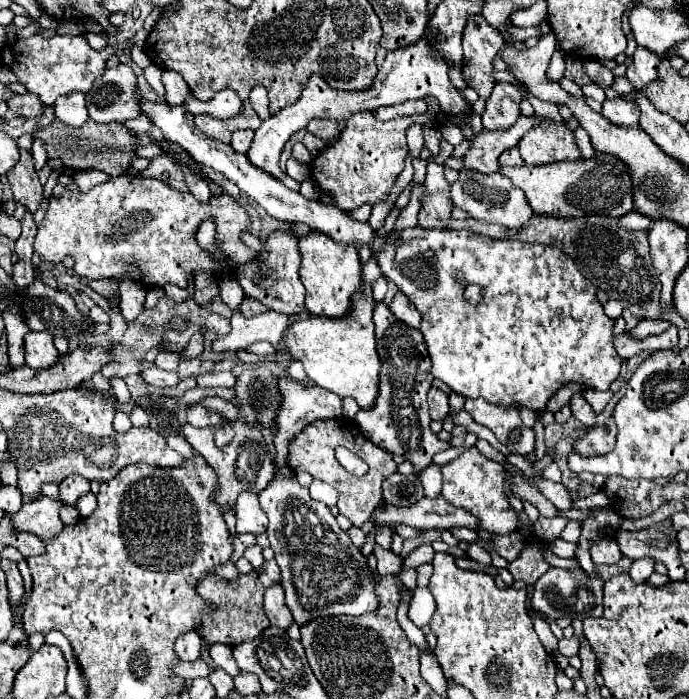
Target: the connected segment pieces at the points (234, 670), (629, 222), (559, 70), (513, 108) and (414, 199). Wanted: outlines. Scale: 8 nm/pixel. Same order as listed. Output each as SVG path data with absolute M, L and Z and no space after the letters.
M213 644L211 648L209 648L209 654L211 654L211 658L215 660L215 664L221 668L221 670L225 670L231 678L235 678L237 674L239 674L239 668L237 668L237 664L235 664L235 660L233 660L233 654L231 654L231 646L225 646L225 644Z
M631 210L631 212L623 214L623 218L619 220L619 224L623 228L629 228L629 230L647 230L649 224L651 224L651 220L645 218L643 214L639 214L637 210Z
M555 52L553 54L553 58L551 58L551 64L549 64L549 68L547 68L547 78L551 78L551 80L561 80L563 78L563 72L565 72L565 56L563 56L563 52Z
M499 82L493 94L487 98L483 112L483 130L505 130L511 128L521 116L521 92L507 82Z
M415 186L415 188L411 190L411 200L409 200L407 208L399 214L399 218L397 218L397 222L395 222L395 230L393 230L393 234L389 236L389 242L395 240L395 232L397 232L397 230L417 224L417 214L419 214L419 208L421 208L421 196L423 196L423 186Z

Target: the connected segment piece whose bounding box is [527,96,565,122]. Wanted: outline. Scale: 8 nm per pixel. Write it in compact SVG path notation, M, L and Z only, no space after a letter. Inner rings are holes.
M529 96L527 100L533 104L535 114L539 114L539 116L543 116L543 118L547 118L547 120L553 120L553 122L565 122L565 120L561 118L561 114L559 114L559 110L557 110L555 104L543 102L543 100L535 98L535 96Z

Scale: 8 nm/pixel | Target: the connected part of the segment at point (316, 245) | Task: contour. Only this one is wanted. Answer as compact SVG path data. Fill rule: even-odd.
M311 232L299 238L301 250L301 282L307 290L305 306L313 316L327 316L327 318L343 318L351 312L351 298L355 292L361 292L363 278L361 278L361 262L357 256L355 246L345 246L333 242L325 234Z

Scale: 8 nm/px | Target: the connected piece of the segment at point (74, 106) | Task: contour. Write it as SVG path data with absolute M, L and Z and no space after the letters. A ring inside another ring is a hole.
M65 94L63 98L59 98L59 102L55 102L53 106L55 118L69 124L69 126L83 126L87 116L87 106L85 106L85 94Z

